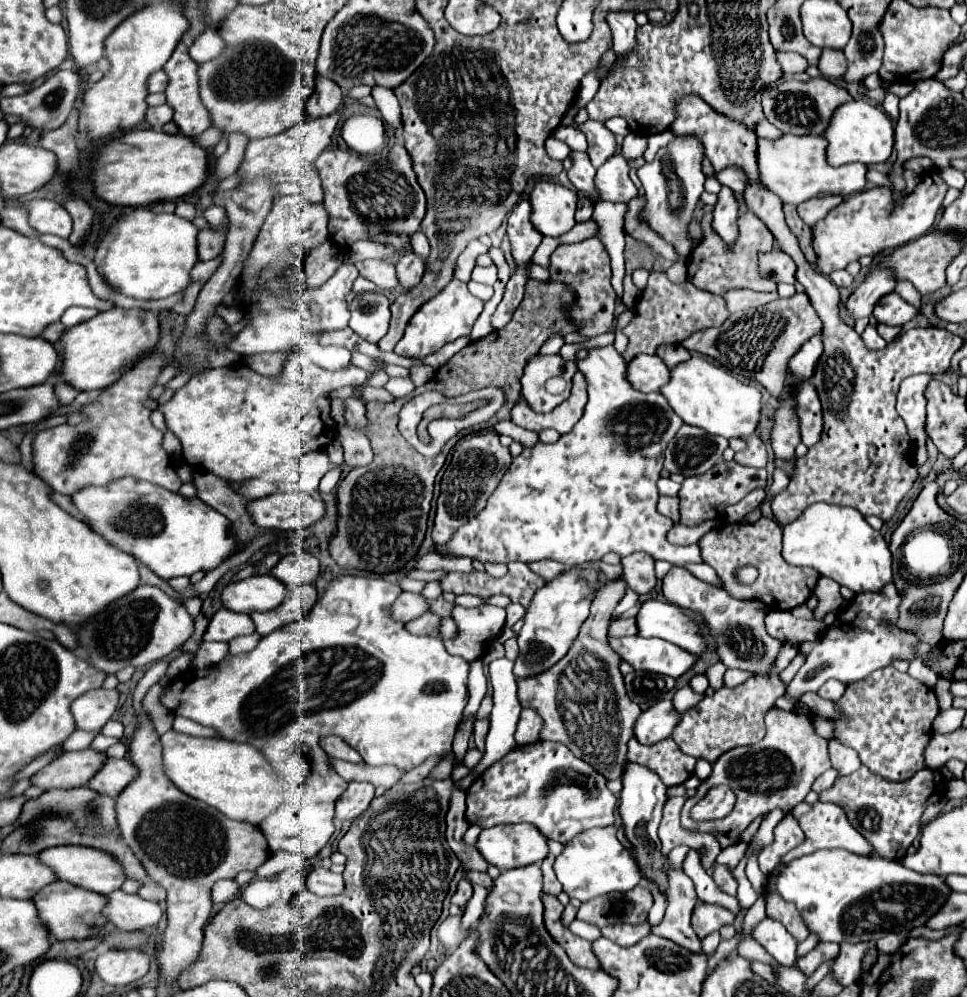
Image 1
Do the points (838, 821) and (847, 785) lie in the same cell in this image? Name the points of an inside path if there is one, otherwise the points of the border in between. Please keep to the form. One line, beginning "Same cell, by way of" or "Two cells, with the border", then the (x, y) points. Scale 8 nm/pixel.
Two cells, with the border (820, 800), (837, 804), (844, 808), (850, 824), (862, 834), (863, 839), (866, 839), (867, 843), (871, 844), (874, 852)

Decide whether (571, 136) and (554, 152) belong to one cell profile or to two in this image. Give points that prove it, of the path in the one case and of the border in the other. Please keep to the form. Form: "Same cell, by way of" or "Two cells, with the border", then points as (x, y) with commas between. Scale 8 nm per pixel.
Two cells, with the border (553, 135), (555, 139), (561, 140), (563, 143), (566, 143), (567, 147), (570, 147), (571, 151)

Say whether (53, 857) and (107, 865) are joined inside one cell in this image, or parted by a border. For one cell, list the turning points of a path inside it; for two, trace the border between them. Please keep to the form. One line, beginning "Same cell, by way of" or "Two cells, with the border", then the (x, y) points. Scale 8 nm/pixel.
Same cell, by way of (80, 860)

